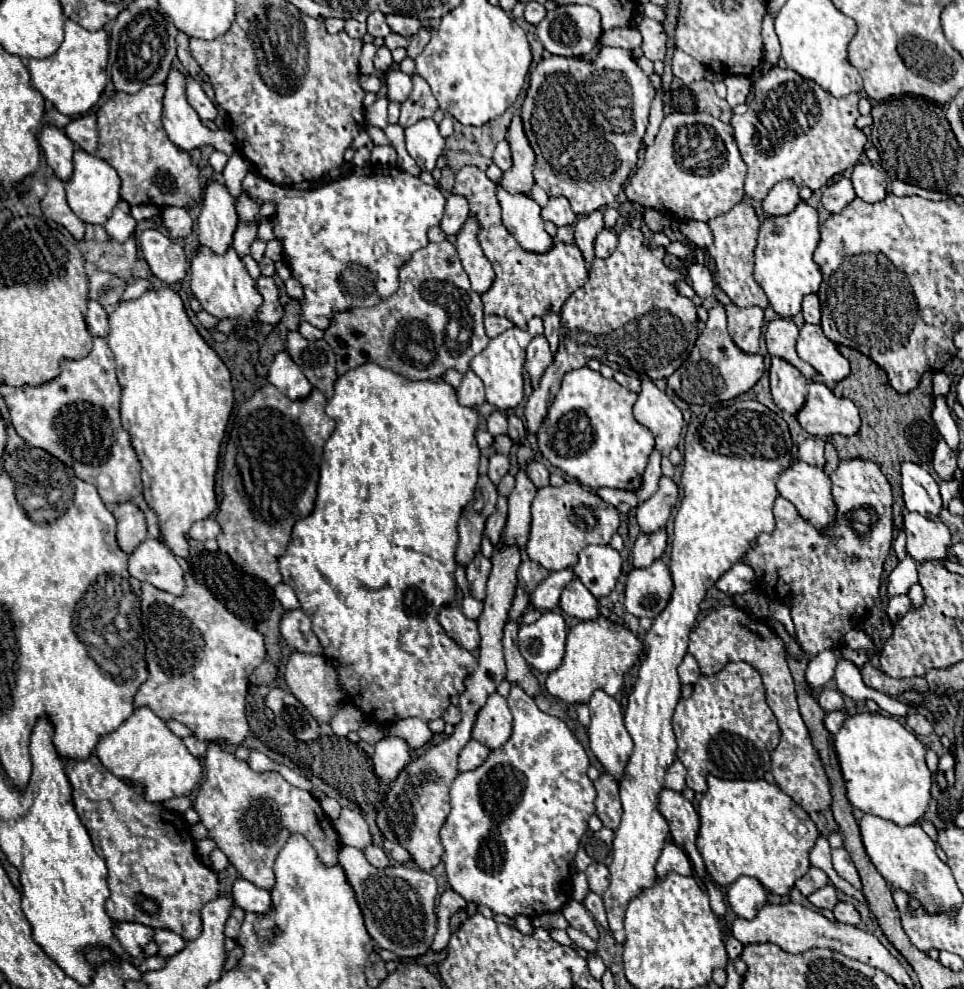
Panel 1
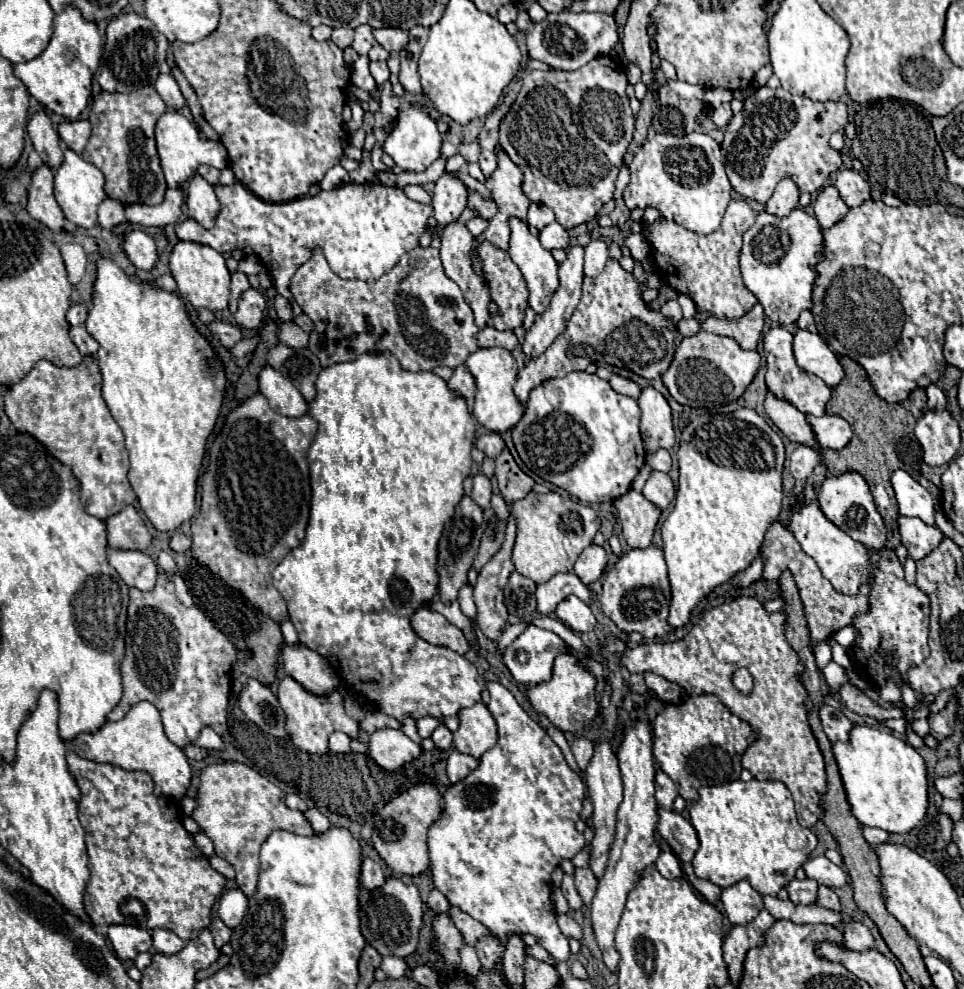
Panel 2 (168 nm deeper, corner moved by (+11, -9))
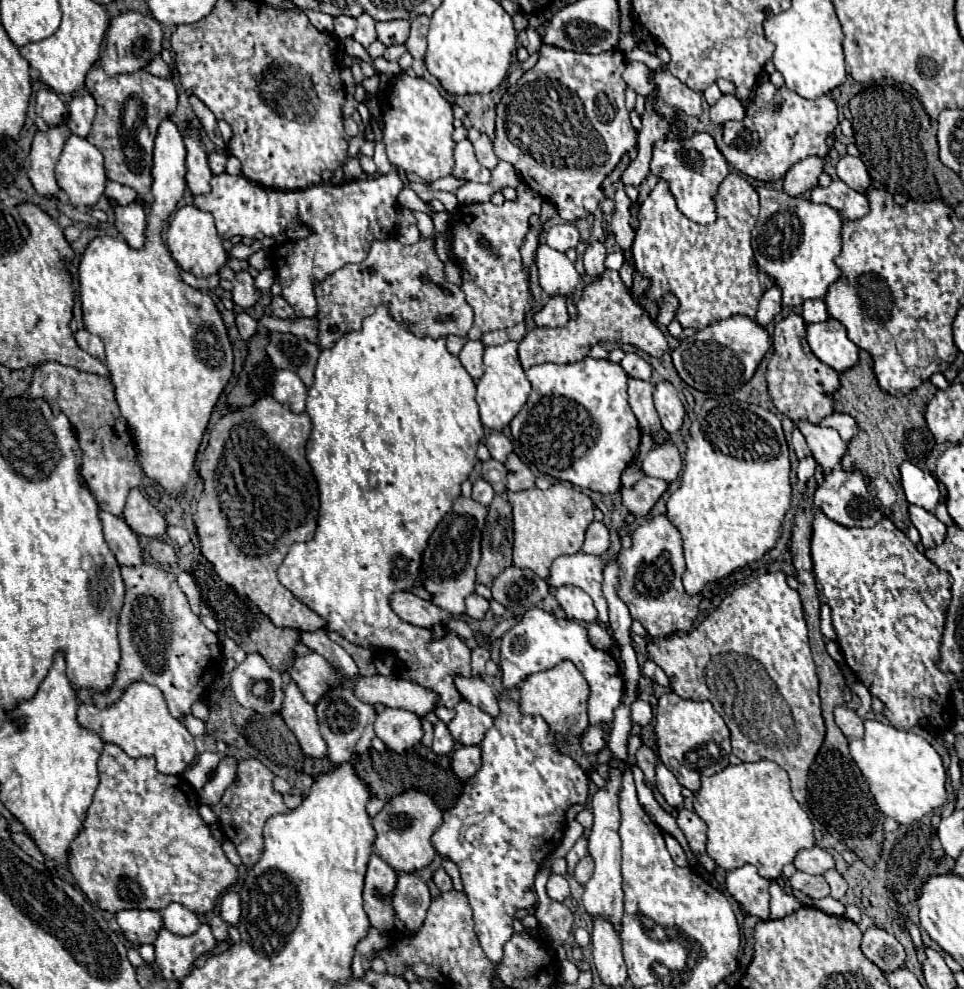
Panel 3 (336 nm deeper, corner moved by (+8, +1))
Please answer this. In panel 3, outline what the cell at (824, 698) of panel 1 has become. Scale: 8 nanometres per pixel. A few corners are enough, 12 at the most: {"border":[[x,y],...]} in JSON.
{"border":[[845,706],[835,722],[847,738],[863,738],[863,720]]}

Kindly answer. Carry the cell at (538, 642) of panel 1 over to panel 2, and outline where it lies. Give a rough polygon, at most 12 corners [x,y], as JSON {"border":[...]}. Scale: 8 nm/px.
{"border":[[528,624],[504,650],[516,682],[552,676],[568,646],[558,634]]}

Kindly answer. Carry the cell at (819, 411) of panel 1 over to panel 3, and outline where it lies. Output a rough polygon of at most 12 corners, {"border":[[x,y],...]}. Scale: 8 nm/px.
{"border":[[837,412],[821,426],[835,428],[845,442],[859,432],[857,422]]}

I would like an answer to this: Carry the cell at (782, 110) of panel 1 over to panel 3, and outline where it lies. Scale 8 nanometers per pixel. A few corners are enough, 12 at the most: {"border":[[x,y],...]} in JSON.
{"border":[[771,82],[723,124],[721,154],[775,182],[829,152],[837,106]]}

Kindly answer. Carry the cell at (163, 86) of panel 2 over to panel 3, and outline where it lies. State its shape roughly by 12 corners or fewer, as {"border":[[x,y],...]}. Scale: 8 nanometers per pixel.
{"border":[[155,54],[145,66],[149,74],[167,78],[169,66],[161,54]]}

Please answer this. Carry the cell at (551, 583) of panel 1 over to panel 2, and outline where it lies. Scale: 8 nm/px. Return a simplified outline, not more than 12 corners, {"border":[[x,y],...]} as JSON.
{"border":[[574,572],[538,584],[536,610],[552,614],[560,600],[576,594],[590,602],[588,586]]}

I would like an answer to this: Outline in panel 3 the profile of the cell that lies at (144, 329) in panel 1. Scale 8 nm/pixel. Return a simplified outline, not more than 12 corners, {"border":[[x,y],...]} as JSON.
{"border":[[171,120],[147,240],[97,236],[77,280],[137,462],[191,480],[233,352],[161,238],[185,192]]}

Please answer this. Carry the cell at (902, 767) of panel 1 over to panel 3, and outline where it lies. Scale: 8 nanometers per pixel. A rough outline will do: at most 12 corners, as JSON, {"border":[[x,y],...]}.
{"border":[[865,720],[851,756],[899,824],[947,802],[945,766],[919,734]]}

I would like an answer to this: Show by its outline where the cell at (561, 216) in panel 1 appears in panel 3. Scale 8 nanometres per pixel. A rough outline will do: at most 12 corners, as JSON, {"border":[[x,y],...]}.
{"border":[[573,224],[551,226],[547,246],[567,252],[579,244]]}

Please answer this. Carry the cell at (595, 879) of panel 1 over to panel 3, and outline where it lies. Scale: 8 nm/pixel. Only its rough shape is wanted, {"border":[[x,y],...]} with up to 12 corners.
{"border":[[585,856],[573,870],[581,886],[589,882],[593,874],[593,858]]}

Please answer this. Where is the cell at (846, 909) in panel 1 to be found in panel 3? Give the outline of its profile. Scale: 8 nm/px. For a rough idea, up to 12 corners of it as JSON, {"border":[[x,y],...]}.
{"border":[[881,928],[863,934],[861,950],[881,972],[905,966],[905,948]]}

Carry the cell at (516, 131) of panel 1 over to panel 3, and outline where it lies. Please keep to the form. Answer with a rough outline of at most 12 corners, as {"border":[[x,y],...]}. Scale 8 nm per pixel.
{"border":[[543,198],[457,206],[451,260],[473,308],[467,340],[535,310],[521,244]]}

